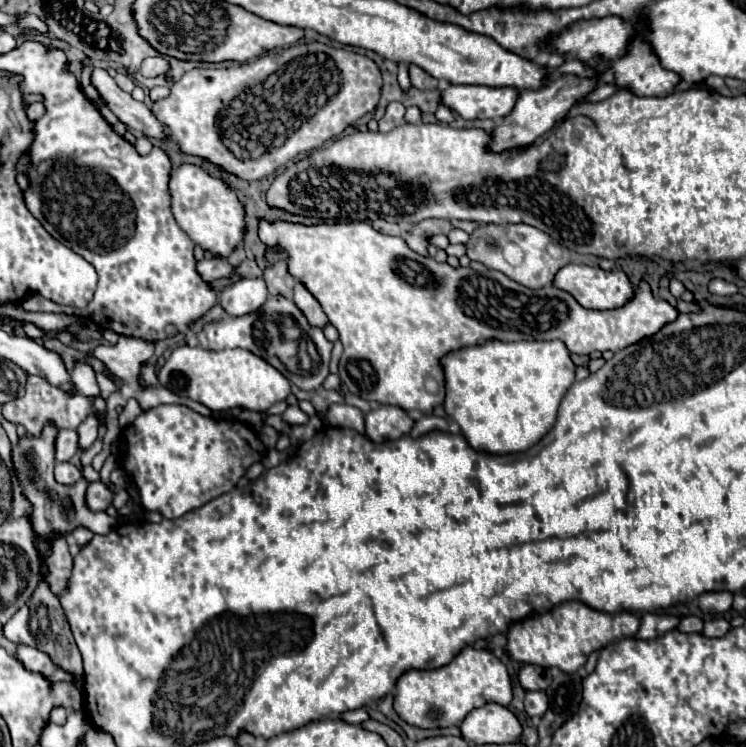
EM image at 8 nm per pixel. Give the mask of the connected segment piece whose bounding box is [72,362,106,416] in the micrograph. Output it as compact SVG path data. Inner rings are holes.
M74 362L72 368L72 382L78 386L80 394L86 394L90 398L94 398L94 408L98 410L100 416L104 416L104 408L106 402L100 398L100 388L96 384L96 372L88 362Z

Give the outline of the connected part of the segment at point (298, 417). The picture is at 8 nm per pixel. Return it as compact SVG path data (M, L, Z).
M288 406L286 412L282 414L282 420L290 426L298 426L298 424L306 424L308 416L298 408L298 406Z

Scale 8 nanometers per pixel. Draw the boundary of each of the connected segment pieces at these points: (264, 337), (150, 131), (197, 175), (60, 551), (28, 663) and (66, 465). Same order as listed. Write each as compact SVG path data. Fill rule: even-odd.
M270 296L256 314L246 314L240 318L224 316L220 322L206 324L202 332L198 334L200 348L204 350L224 350L224 348L244 348L252 354L264 358L268 364L272 364L278 372L282 372L292 384L296 384L300 390L316 390L324 378L330 374L330 350L332 342L326 340L322 328L310 326L306 322L306 316L298 310L298 306L278 296ZM314 344L314 348L310 346Z
M94 68L90 76L90 84L98 90L100 98L106 102L106 106L118 116L120 122L124 122L128 128L140 130L148 138L162 140L164 136L170 136L170 130L156 120L156 116L146 108L144 102L136 102L130 94L120 90L112 76L104 68Z
M182 164L170 178L172 214L178 226L204 250L228 258L246 236L246 210L236 192L220 178L210 176L196 164Z
M60 536L52 542L52 556L48 556L50 568L50 590L54 594L64 594L68 578L72 574L72 556L66 546L66 538Z
M18 646L18 660L32 672L42 672L44 676L52 676L52 672L58 668L54 662L50 662L50 656L38 648L32 646Z
M58 462L54 468L54 476L60 484L76 484L82 478L82 472L70 462Z

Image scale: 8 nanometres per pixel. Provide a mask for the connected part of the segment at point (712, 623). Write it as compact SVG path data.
M710 618L704 622L704 630L702 634L706 638L720 638L722 634L726 634L730 630L730 624L724 618Z

